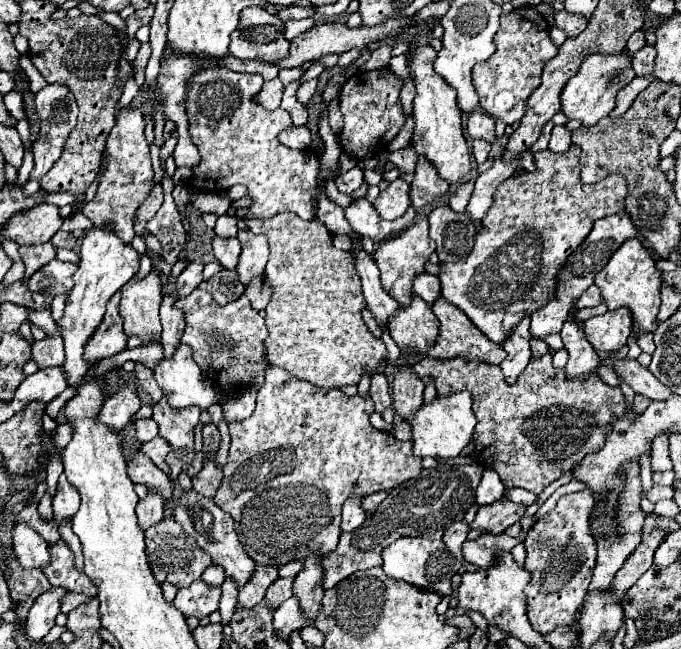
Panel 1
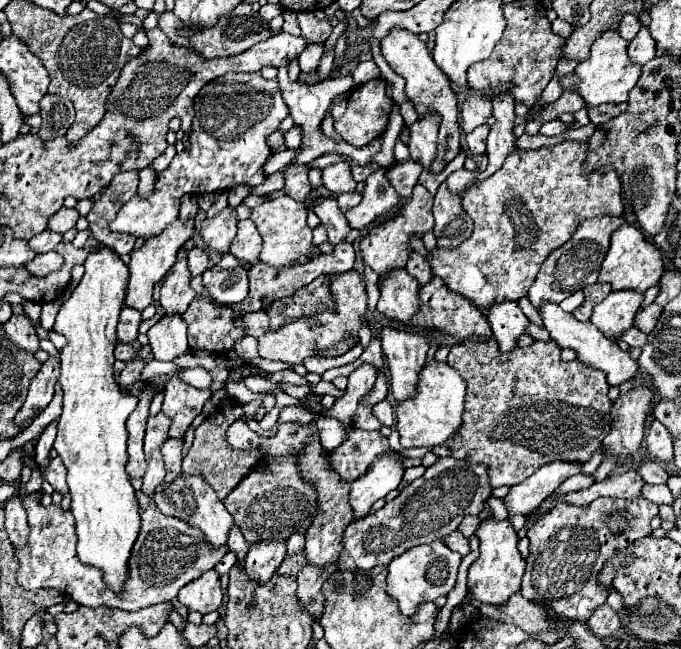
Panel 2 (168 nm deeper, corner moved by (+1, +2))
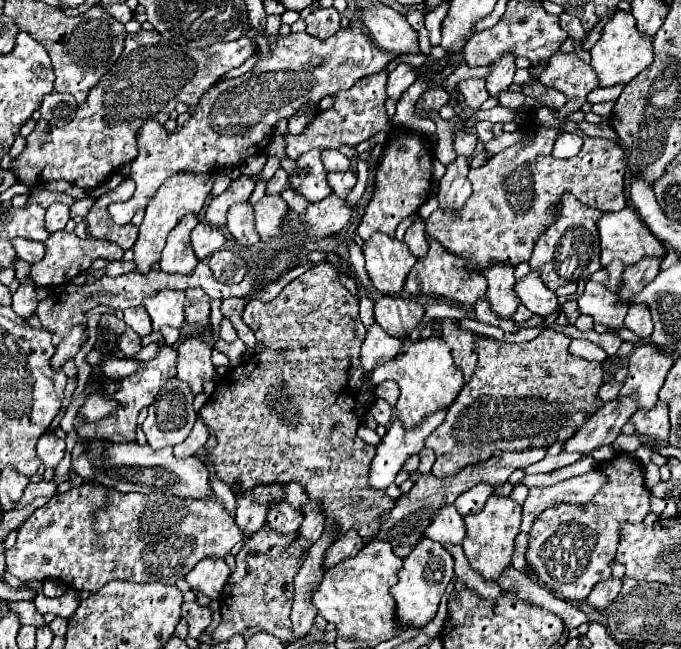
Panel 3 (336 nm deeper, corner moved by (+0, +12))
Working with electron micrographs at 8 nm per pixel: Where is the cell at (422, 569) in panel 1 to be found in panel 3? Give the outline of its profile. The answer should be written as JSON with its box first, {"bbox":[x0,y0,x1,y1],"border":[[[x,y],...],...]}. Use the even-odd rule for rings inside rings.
{"bbox":[390,538,454,628],"border":[[[422,538],[416,548],[410,552],[410,556],[404,560],[404,568],[398,574],[398,584],[390,588],[390,594],[396,602],[396,622],[400,628],[424,628],[438,612],[440,600],[446,592],[448,582],[454,576],[454,560],[452,556],[442,548],[442,544]]]}

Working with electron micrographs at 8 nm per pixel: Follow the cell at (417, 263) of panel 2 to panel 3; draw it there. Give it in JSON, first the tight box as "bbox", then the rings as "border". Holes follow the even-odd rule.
{"bbox":[404,218,428,258],"border":[[[418,218],[412,222],[412,226],[406,230],[406,236],[404,236],[404,242],[408,244],[410,252],[416,256],[416,258],[424,258],[426,252],[428,252],[428,242],[426,242],[426,236],[424,236],[424,220]]]}

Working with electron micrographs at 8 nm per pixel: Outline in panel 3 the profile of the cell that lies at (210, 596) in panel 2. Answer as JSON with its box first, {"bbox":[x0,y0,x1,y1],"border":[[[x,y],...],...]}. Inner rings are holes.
{"bbox":[186,558,230,600],"border":[[[210,558],[210,560],[202,560],[202,564],[196,564],[186,574],[186,582],[190,584],[190,588],[196,588],[202,594],[218,600],[228,576],[230,576],[230,568],[224,562],[224,558]]]}

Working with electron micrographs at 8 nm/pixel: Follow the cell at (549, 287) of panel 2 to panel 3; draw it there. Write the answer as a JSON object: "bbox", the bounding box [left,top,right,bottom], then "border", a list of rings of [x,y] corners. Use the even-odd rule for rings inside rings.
{"bbox":[530,194,602,290],"border":[[[562,194],[560,198],[560,216],[556,218],[542,236],[534,242],[534,252],[530,256],[530,268],[542,272],[542,282],[556,290],[558,286],[564,286],[568,282],[580,282],[588,280],[590,274],[600,270],[600,236],[596,222],[602,216],[600,210],[594,210],[590,206],[584,206],[578,202],[572,194]]]}

